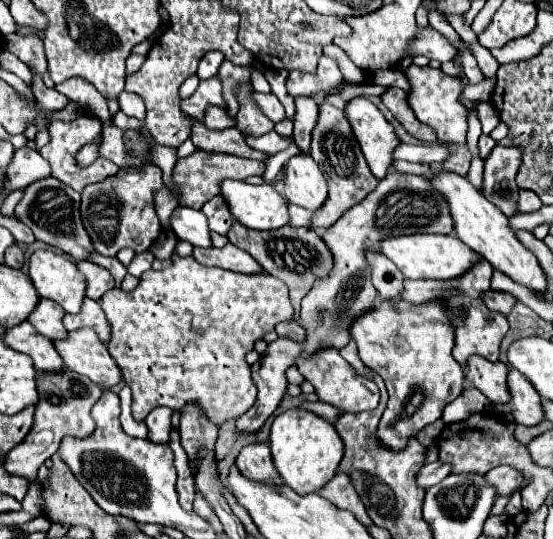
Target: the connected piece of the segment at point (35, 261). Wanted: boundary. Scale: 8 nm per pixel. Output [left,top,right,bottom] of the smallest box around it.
[29,250,85,312]

